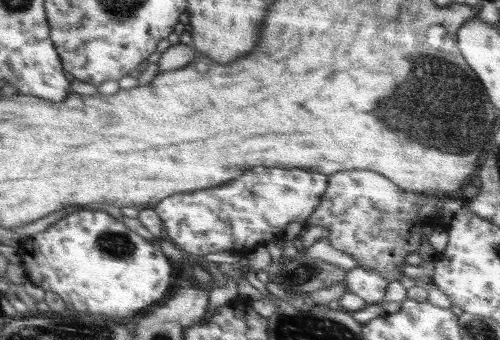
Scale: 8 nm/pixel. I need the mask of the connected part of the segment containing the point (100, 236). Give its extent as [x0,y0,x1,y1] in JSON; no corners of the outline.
[17,210,172,322]

